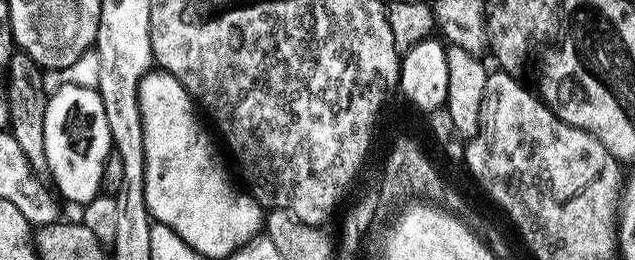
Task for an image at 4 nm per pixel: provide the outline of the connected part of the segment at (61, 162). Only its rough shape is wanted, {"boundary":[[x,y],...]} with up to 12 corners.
{"boundary":[[98,89],[48,97],[45,170],[60,195],[100,197],[112,153]]}

